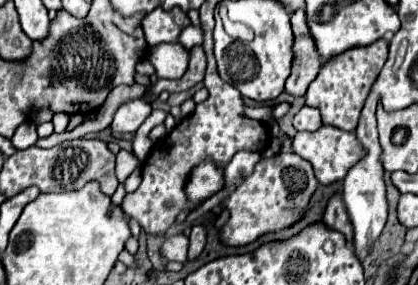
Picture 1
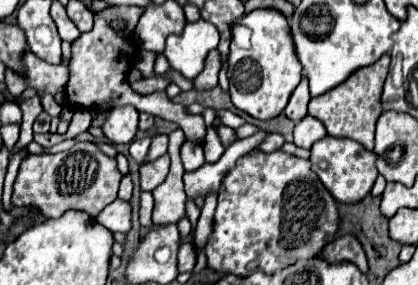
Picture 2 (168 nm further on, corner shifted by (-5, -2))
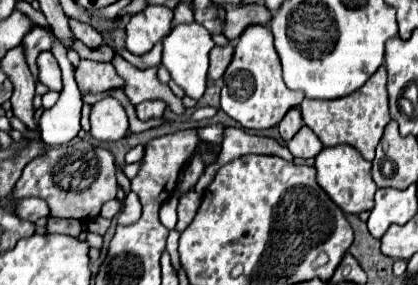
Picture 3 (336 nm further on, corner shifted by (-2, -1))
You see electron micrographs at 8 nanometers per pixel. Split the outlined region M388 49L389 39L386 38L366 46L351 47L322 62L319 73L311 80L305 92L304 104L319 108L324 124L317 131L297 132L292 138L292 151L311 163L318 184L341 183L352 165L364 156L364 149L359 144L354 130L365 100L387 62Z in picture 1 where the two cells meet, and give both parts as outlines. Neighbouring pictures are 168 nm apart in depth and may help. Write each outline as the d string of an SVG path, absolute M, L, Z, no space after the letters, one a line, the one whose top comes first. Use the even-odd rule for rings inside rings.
M381 38L366 46L351 47L322 62L319 73L315 76L307 92L305 103L319 108L324 125L339 127L345 131L354 131L360 119L365 100L375 84L375 80L387 62L389 39Z
M324 124L317 131L297 132L292 138L292 151L311 163L318 184L323 185L341 183L352 165L364 156L364 149L359 144L354 131L345 131L339 127Z

